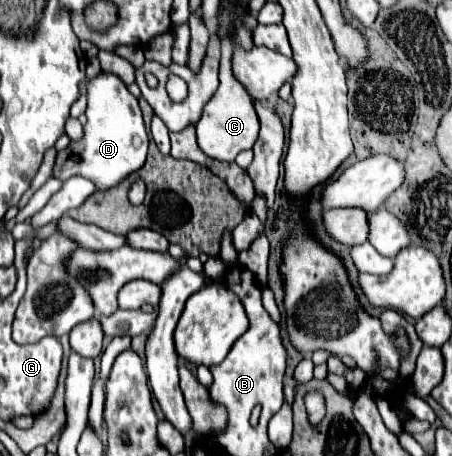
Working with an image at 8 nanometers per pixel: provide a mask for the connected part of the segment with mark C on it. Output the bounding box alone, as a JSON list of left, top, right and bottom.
[195,38,259,162]

